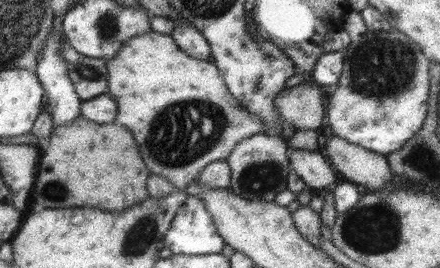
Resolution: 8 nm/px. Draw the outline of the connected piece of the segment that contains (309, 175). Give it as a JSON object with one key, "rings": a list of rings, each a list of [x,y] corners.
{"rings":[[[294,146],[288,149],[290,167],[301,178],[309,189],[333,188],[341,178],[333,171],[333,166],[325,156],[317,151],[297,149]]]}

